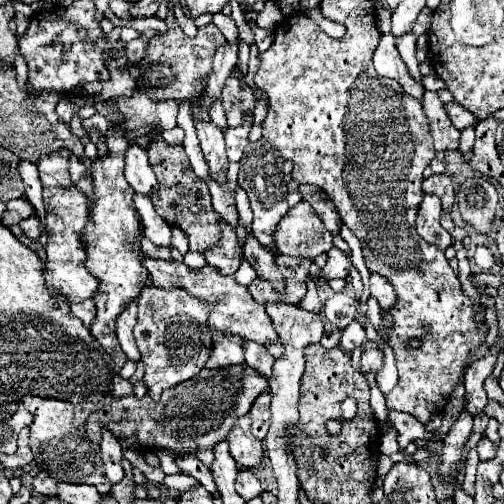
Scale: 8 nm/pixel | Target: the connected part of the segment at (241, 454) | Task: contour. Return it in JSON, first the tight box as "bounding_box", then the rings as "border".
{"bounding_box":[228,417,264,465],"border":[[[240,417],[228,433],[230,453],[240,465],[260,465],[264,455],[262,443],[250,433],[250,417]]]}

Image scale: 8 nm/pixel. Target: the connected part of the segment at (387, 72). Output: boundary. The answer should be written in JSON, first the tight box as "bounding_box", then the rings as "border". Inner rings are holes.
{"bounding_box":[374,33,424,101],"border":[[[390,33],[380,35],[380,43],[378,43],[376,51],[374,51],[374,67],[376,67],[376,71],[380,75],[396,79],[404,87],[406,93],[410,93],[412,97],[416,97],[416,99],[422,101],[424,87],[420,83],[416,83],[408,75],[408,69],[402,63],[402,57],[400,57],[400,53],[396,49],[396,43],[394,43],[394,37]]]}

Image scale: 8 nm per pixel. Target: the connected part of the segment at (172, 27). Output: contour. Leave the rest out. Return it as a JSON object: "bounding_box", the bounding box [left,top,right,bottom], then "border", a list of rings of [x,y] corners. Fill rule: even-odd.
{"bounding_box":[136,9,224,101],"border":[[[170,9],[166,17],[168,31],[164,35],[156,35],[150,39],[144,65],[142,65],[142,77],[136,81],[136,87],[146,93],[154,101],[196,101],[208,81],[208,73],[212,71],[212,57],[214,49],[224,45],[224,35],[214,23],[208,23],[204,27],[198,27],[198,35],[190,39],[182,33],[180,25],[174,19],[173,10]]]}

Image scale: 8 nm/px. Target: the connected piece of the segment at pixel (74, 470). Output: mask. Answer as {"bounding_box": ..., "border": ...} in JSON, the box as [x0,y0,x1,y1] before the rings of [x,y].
{"bounding_box":[22,395,112,495],"border":[[[34,395],[22,397],[22,403],[34,415],[34,421],[30,425],[30,449],[36,465],[56,481],[90,483],[102,495],[106,495],[112,483],[106,479],[102,471],[100,447],[94,445],[86,435],[86,419],[90,417],[90,413],[96,411],[96,405],[92,403],[72,405],[68,401],[34,397]]]}

